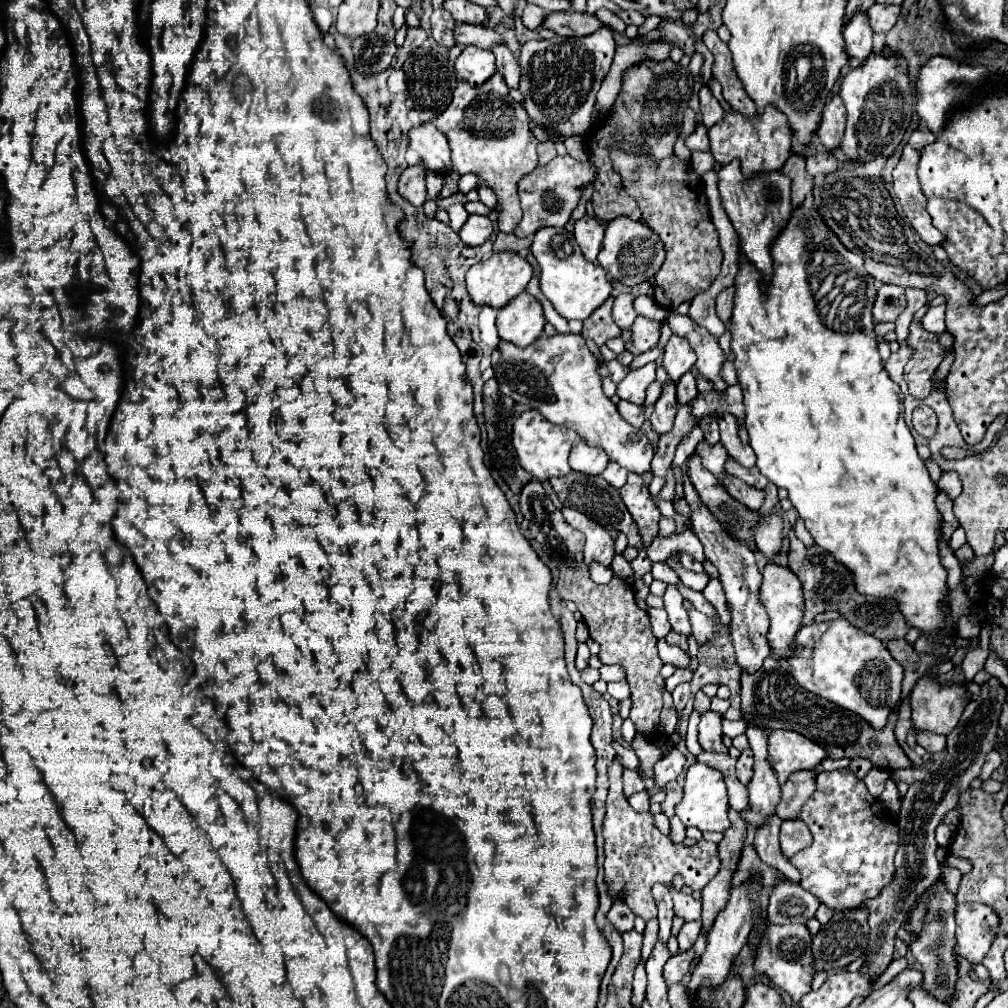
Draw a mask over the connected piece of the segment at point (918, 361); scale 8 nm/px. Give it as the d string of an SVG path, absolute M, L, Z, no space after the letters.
M912 324L910 336L906 344L914 350L914 356L908 360L904 368L904 378L908 382L908 390L914 398L926 398L932 390L932 374L946 356L946 352L954 350L954 340L950 332L946 332L946 348L940 344L938 334L930 334L924 328Z

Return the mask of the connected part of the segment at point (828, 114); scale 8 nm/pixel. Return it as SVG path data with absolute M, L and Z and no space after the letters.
M836 94L828 100L824 112L822 112L822 120L818 126L818 138L820 142L832 150L840 144L840 138L844 134L844 122L846 122L846 110L842 104L842 98Z

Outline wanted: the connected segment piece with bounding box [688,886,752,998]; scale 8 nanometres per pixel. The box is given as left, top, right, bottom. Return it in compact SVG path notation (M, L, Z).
M738 886L732 890L732 896L726 904L726 908L718 914L712 930L708 932L708 944L706 944L706 952L702 954L700 958L700 964L698 968L694 970L692 974L692 980L688 982L688 992L690 992L690 998L696 994L696 990L700 986L718 986L726 980L732 964L734 964L734 958L736 954L742 950L742 946L746 944L748 940L748 934L750 934L750 926L752 926L752 904L750 900L746 898L746 886Z

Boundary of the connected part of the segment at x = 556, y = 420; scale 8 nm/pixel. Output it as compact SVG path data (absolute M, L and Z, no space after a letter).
M554 334L540 336L526 348L514 348L506 340L498 342L498 364L494 366L494 378L504 396L510 396L518 404L526 404L538 410L552 424L562 424L578 432L588 444L602 446L610 460L634 474L650 470L654 448L646 434L630 426L612 400L602 392L602 378L598 374L598 360L588 350L580 334Z

